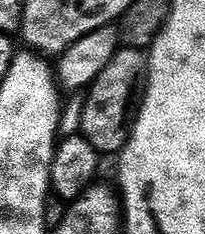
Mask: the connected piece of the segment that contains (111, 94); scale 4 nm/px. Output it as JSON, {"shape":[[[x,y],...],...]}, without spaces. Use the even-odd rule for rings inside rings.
{"shape":[[[122,46],[115,57],[107,61],[107,69],[103,69],[103,73],[99,73],[89,84],[89,96],[86,97],[85,108],[81,111],[79,131],[102,156],[120,156],[127,145],[129,132],[133,129],[133,121],[137,118],[145,93],[148,74],[149,60],[146,52],[135,47]]]}

